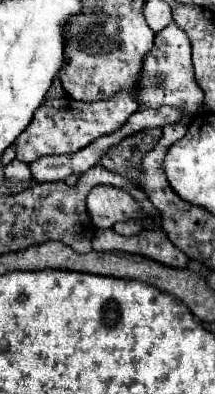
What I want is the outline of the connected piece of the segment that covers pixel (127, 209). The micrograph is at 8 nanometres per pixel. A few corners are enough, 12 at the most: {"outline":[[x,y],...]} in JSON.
{"outline":[[93,187],[87,213],[95,227],[145,217],[129,193]]}

